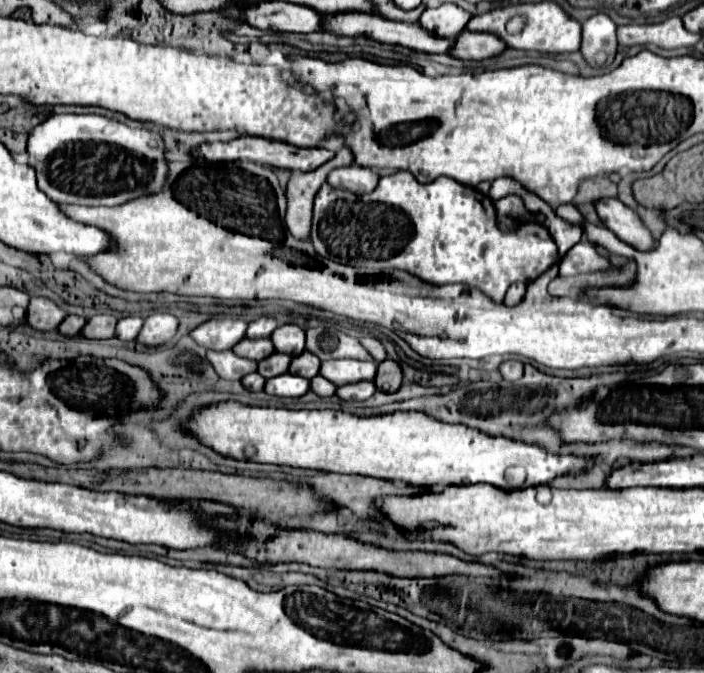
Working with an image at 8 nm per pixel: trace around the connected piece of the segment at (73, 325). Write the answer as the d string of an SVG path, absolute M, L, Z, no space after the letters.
M69 315L69 317L65 317L65 319L61 321L61 325L57 327L57 331L59 331L61 335L67 335L67 337L75 337L75 335L79 335L79 333L81 333L83 325L85 325L85 319L83 319L83 317L77 317L77 315Z

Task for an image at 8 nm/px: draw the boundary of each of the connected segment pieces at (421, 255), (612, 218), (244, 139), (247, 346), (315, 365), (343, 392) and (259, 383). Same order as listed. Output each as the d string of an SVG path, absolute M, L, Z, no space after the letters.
M397 171L393 175L381 177L377 189L367 195L355 195L351 191L333 189L329 183L323 183L315 197L311 243L317 249L317 255L335 263L367 267L375 271L405 269L415 277L421 277L421 281L429 281L431 285L461 283L481 289L481 293L497 303L503 303L505 293L513 283L535 281L556 263L558 257L557 246L541 223L521 223L513 233L503 233L495 223L495 207L491 197L449 177L439 177L433 183L423 185L409 171Z
M599 199L595 201L595 209L603 225L611 229L621 241L629 243L637 251L649 251L655 247L649 229L641 223L639 215L625 207L619 199Z
M241 135L233 141L225 141L225 143L201 143L197 149L193 149L191 153L193 157L201 157L207 161L253 161L259 165L269 165L269 167L283 167L283 169L293 169L293 171L313 171L319 165L327 163L333 153L327 149L301 149L289 143L281 143L281 141L269 141L269 139L261 139L261 137L251 137L251 135Z
M243 339L233 347L233 353L239 357L249 357L253 361L261 361L273 353L273 343L269 339Z
M305 351L305 353L301 353L301 355L291 359L289 373L305 377L305 379L313 379L319 373L319 367L321 367L321 361L313 353Z
M359 381L359 383L349 383L343 387L337 387L337 397L343 401L365 401L375 393L375 383L373 381Z
M249 373L241 379L243 387L249 389L249 391L263 391L263 385L265 385L265 379L259 375L259 373Z

